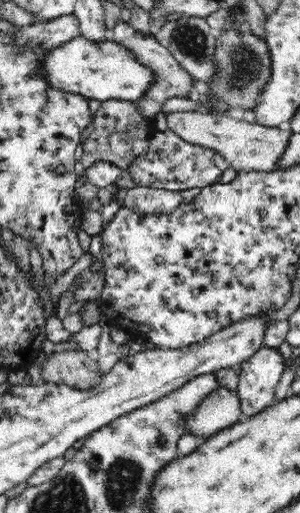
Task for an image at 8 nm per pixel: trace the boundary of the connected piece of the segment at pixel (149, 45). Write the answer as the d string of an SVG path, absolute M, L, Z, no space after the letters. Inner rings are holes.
M120 20L113 28L113 32L109 34L109 39L122 44L126 49L132 51L133 55L136 56L144 66L155 70L153 86L150 87L150 90L148 90L142 100L137 101L140 114L154 117L158 112L162 112L162 105L169 98L178 97L192 99L198 97L195 93L194 79L191 74L178 64L178 61L172 56L172 53L168 52L164 46L161 46L155 40L155 37L144 37L142 33L134 31L130 23Z

